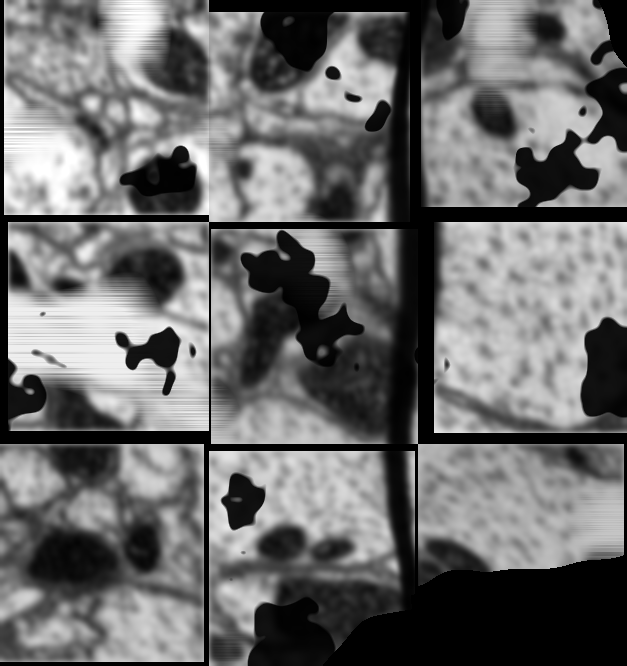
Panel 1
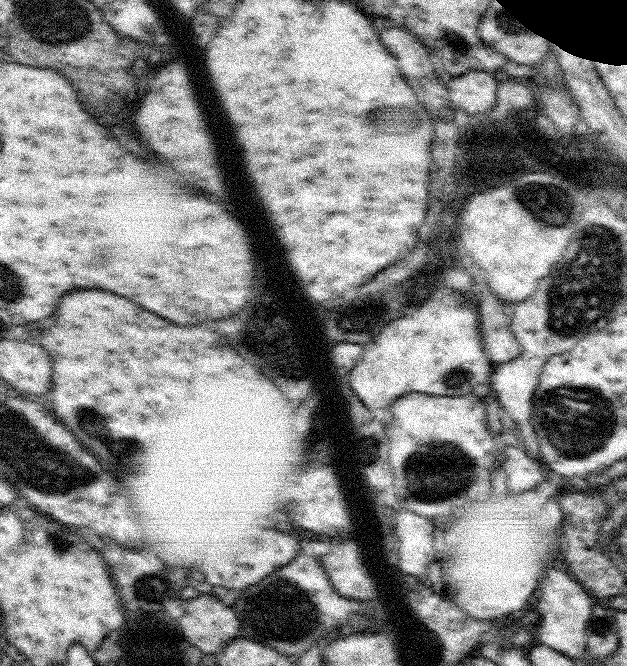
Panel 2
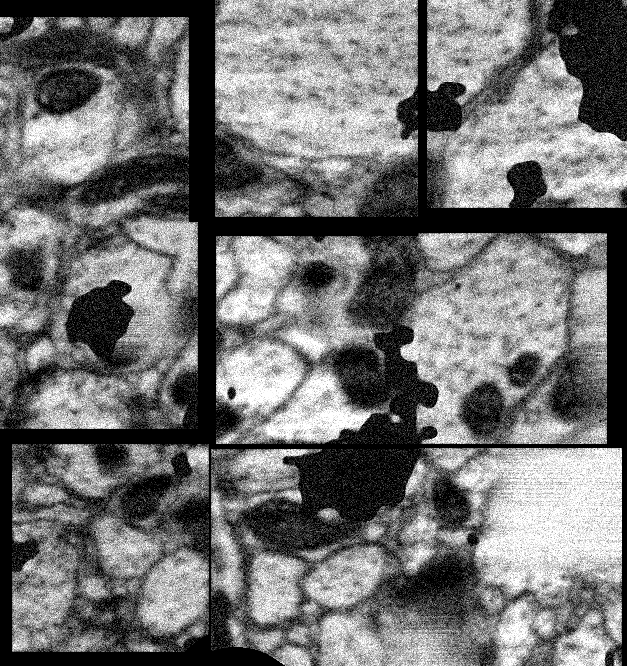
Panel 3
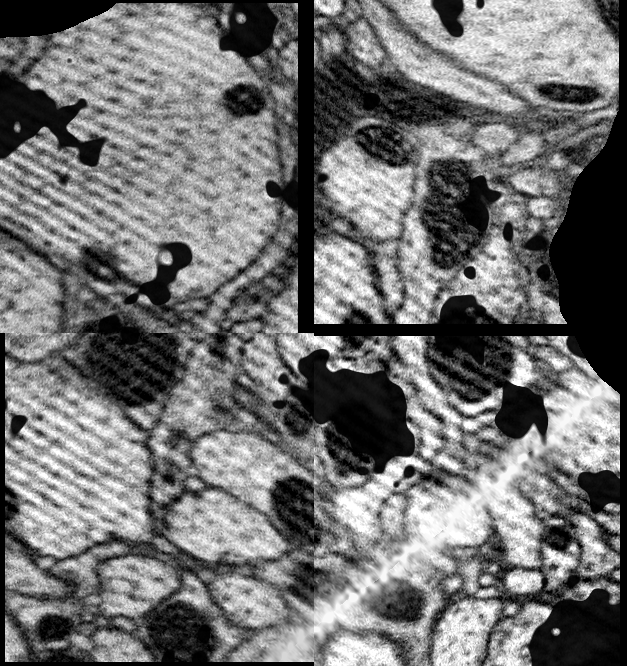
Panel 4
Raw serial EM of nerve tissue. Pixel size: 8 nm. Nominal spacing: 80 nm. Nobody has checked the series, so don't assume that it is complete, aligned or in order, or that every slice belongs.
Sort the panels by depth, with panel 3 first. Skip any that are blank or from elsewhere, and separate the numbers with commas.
3, 1, 2, 4

